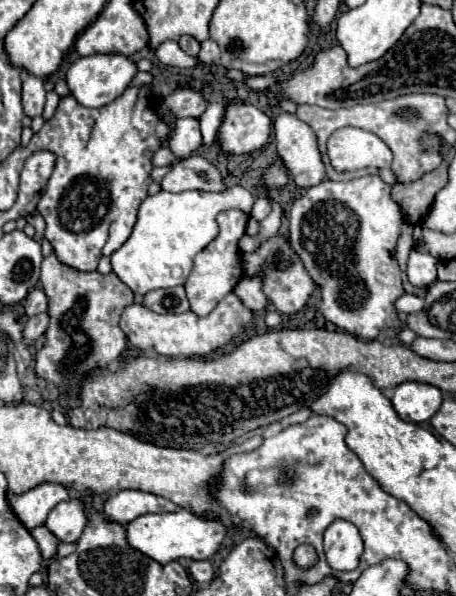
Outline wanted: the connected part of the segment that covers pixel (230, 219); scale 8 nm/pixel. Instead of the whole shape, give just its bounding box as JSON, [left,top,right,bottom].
[184,210,248,316]

